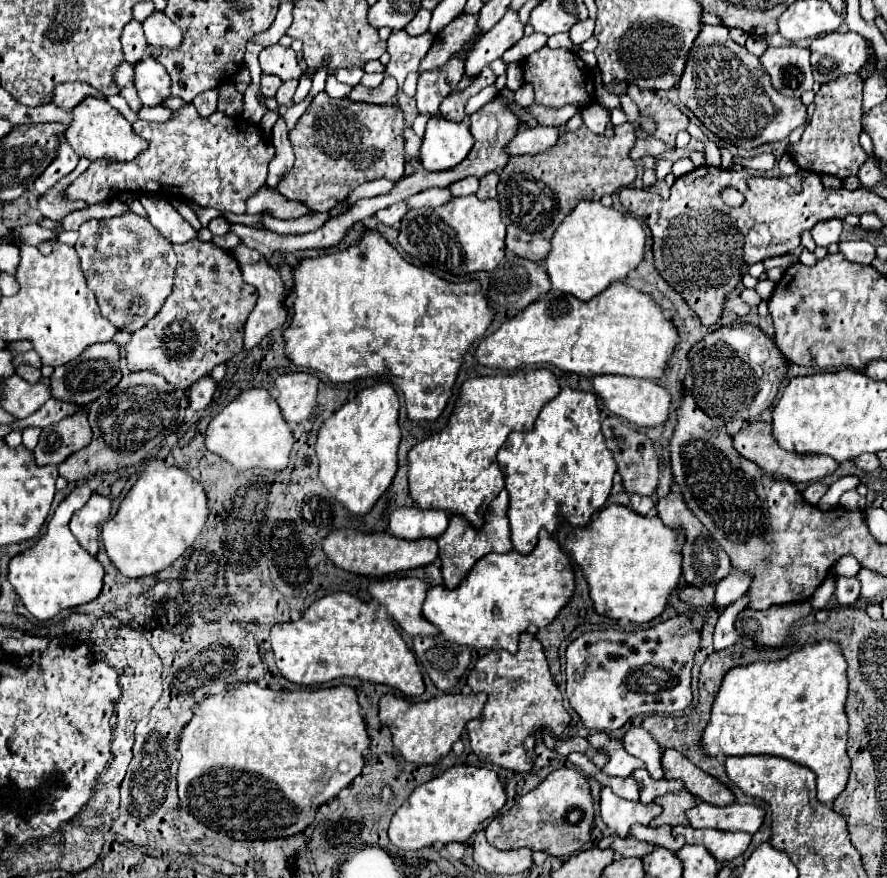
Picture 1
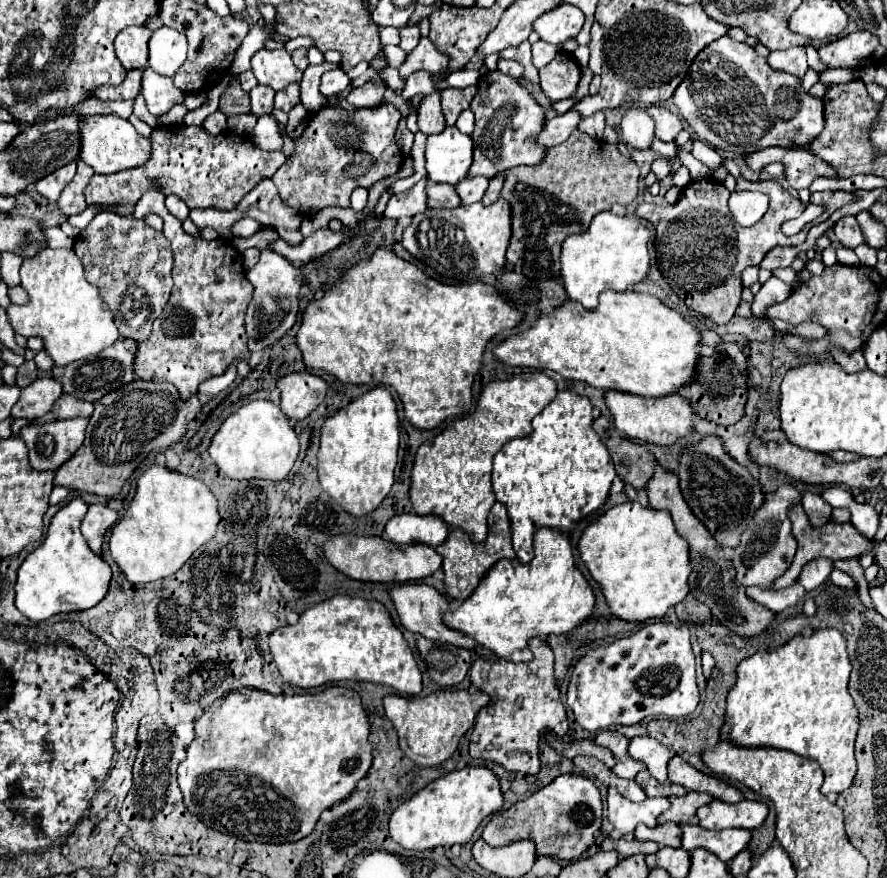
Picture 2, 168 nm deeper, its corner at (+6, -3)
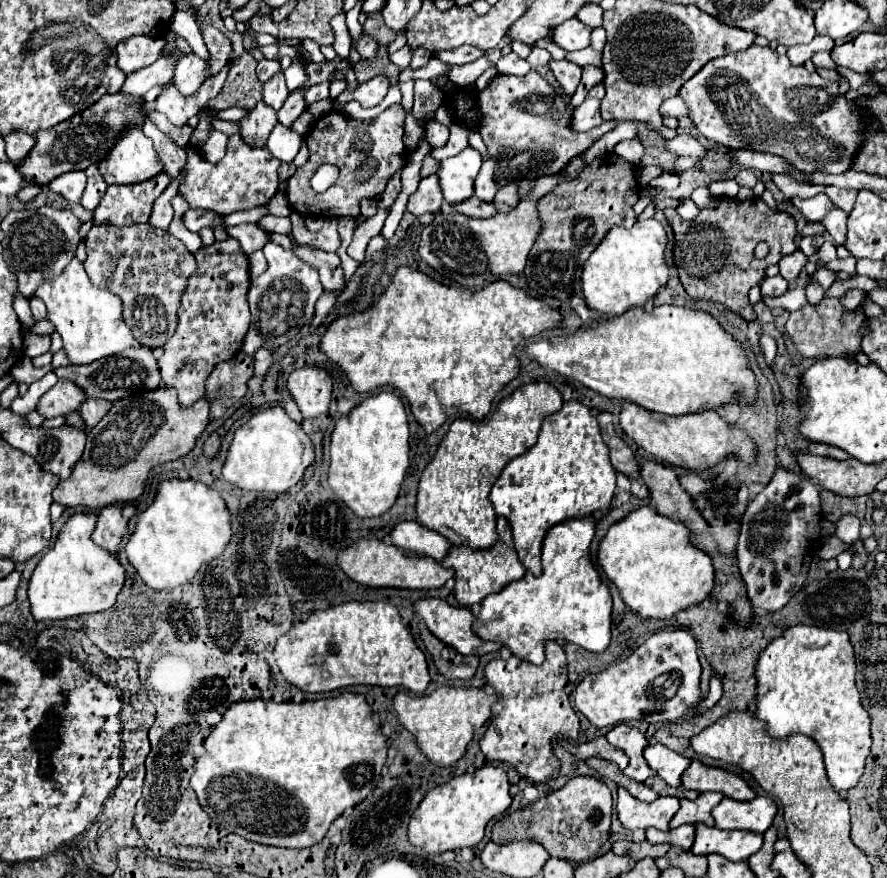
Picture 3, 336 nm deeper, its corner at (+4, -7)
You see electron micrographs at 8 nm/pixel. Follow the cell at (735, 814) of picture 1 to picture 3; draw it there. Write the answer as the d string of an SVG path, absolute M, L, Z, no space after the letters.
M757 796L749 802L723 798L713 810L715 826L723 830L749 830L763 834L777 814L777 804L769 796Z

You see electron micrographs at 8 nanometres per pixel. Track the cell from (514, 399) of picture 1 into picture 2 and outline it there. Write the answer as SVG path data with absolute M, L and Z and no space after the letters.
M523 372L511 380L493 380L481 386L473 414L453 420L433 442L419 446L411 470L409 498L417 514L437 514L451 528L461 528L473 542L487 536L487 514L495 504L491 464L495 452L513 438L531 434L531 420L555 398L557 384L543 372Z

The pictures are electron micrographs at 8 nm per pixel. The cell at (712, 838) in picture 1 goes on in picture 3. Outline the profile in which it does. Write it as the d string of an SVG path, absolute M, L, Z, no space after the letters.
M697 824L697 836L691 852L695 854L721 854L731 862L747 860L763 846L763 834L745 830L719 830L705 824Z

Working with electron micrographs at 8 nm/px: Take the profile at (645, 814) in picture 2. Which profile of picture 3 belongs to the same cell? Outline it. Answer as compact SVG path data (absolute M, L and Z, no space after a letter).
M619 788L617 792L617 814L625 828L649 828L655 824L667 824L667 826L655 826L659 830L669 830L669 822L679 810L679 798L675 796L659 796L655 802L641 802L633 798L625 788Z

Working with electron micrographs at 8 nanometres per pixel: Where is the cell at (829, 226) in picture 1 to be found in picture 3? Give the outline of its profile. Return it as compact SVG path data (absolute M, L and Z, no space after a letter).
M805 236L801 242L799 242L799 250L805 254L805 256L813 256L819 246L823 244L823 236Z

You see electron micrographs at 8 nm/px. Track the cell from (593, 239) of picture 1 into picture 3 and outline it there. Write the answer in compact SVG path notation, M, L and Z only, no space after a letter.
M637 220L633 228L611 228L603 244L589 256L583 266L583 292L591 310L601 314L621 316L623 312L645 306L655 298L657 290L669 280L669 266L665 262L667 232L659 220Z

